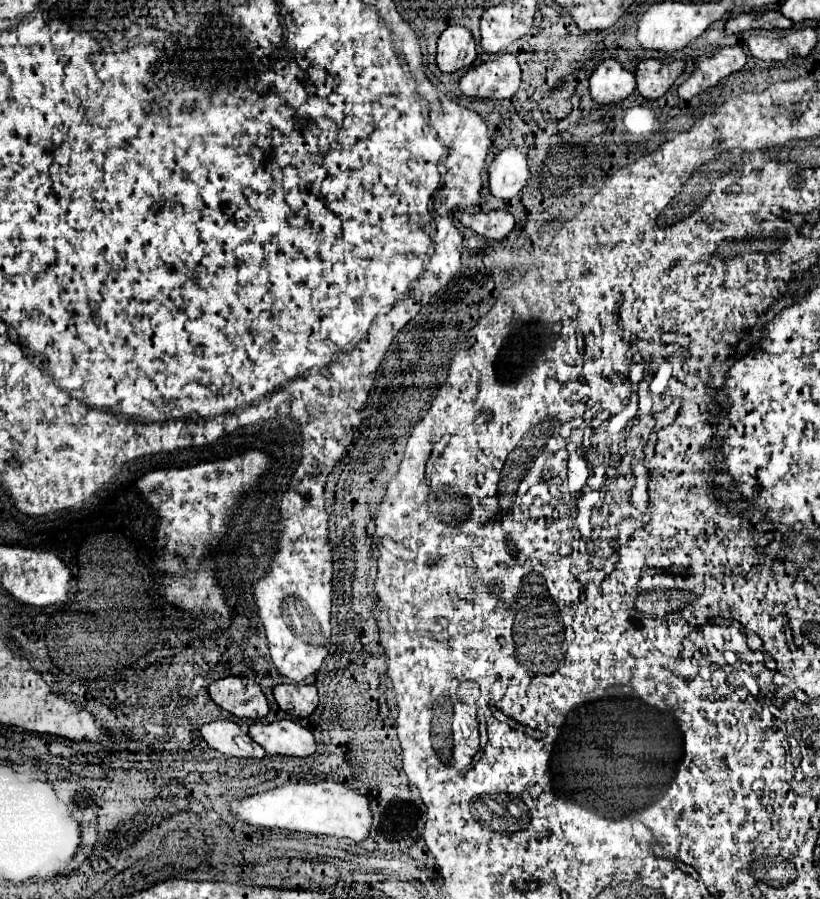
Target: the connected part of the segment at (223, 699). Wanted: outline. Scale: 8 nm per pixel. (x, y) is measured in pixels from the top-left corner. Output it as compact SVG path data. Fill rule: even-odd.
M228 676L208 686L210 698L224 710L240 718L262 718L268 714L268 702L256 680L246 676Z

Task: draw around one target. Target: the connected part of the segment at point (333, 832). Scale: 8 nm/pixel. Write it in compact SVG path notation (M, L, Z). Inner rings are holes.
M290 782L246 798L232 798L228 806L238 820L244 820L250 826L262 826L268 830L280 828L290 832L324 834L352 840L366 840L372 822L370 804L364 796L352 792L342 784L328 784L328 782L316 782L316 784ZM270 820L272 824L268 824Z

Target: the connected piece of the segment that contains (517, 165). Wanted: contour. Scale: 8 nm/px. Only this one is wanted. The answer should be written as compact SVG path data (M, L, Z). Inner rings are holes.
M506 148L494 156L494 160L488 166L488 180L490 180L490 192L496 198L508 200L516 196L526 180L528 180L528 166L522 152L516 148Z

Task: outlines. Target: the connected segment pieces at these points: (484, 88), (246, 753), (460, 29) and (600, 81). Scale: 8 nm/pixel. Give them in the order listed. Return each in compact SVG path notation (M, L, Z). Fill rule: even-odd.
M506 52L496 60L472 66L460 80L460 90L472 98L512 98L520 86L520 64Z
M214 720L200 726L202 738L210 748L236 758L262 758L266 752L236 722Z
M448 26L437 42L438 68L442 72L456 72L476 60L476 44L472 32L464 26Z
M602 60L590 76L590 94L598 104L612 104L628 98L636 88L634 74L628 72L620 60Z

